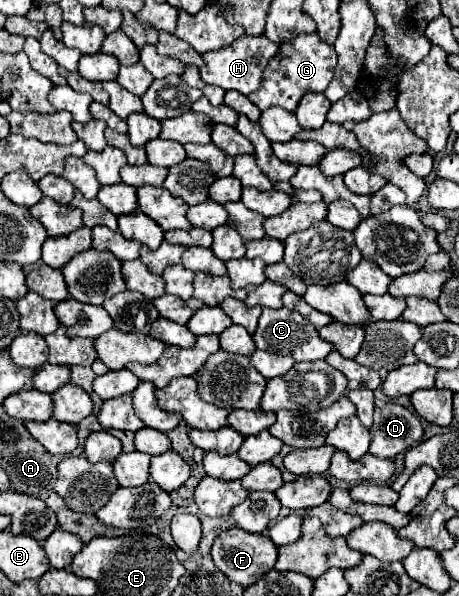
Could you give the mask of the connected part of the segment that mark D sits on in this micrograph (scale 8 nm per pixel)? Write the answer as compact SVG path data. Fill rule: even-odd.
M386 403L384 407L376 409L370 435L370 453L394 459L398 453L408 451L422 441L422 425L406 407L398 403Z

